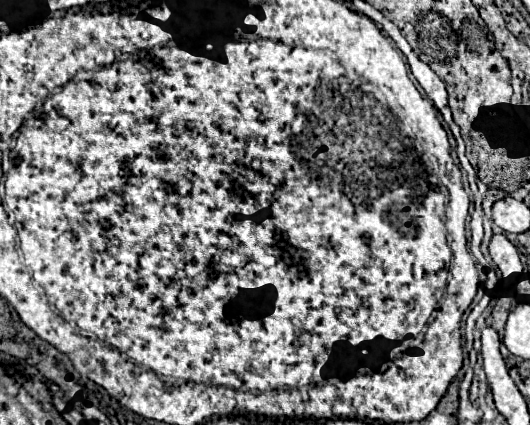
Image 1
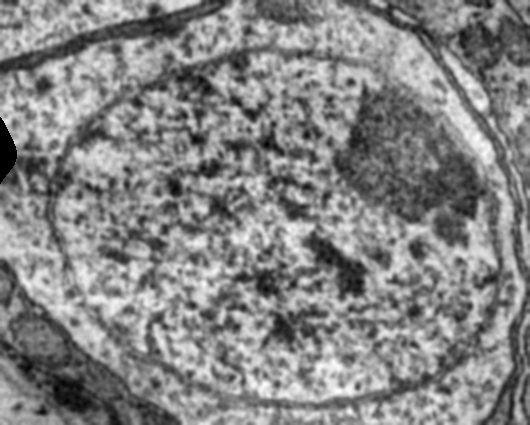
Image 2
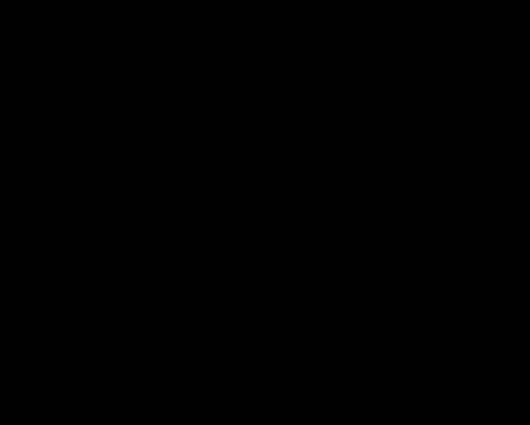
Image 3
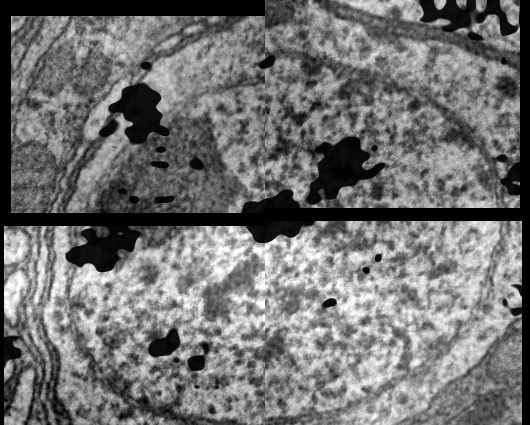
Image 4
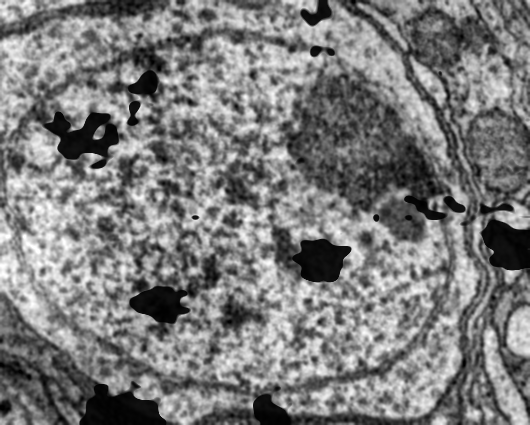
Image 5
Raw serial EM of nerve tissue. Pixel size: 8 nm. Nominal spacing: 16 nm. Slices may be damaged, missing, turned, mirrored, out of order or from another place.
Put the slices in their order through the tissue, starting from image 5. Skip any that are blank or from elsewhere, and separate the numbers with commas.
5, 1, 2, 4

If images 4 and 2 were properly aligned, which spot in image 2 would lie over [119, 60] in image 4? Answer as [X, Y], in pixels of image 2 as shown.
[451, 33]

